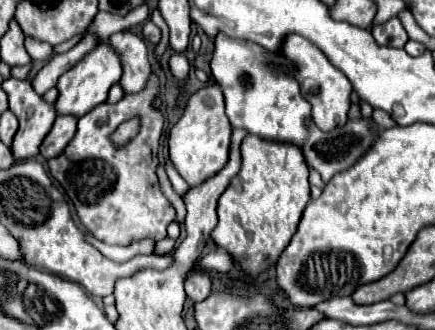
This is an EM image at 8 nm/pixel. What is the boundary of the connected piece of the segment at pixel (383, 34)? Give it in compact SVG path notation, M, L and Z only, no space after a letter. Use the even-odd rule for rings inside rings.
M391 17L385 23L377 23L371 27L371 33L379 45L388 45L396 48L403 48L409 37L403 29L401 21L397 17Z

